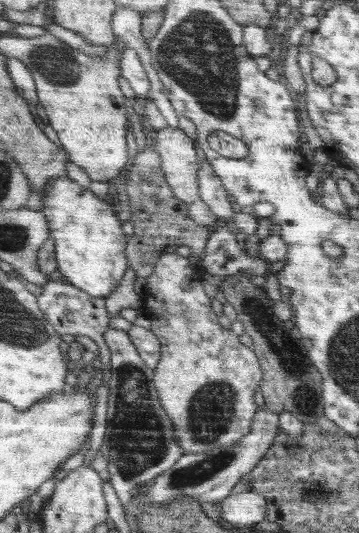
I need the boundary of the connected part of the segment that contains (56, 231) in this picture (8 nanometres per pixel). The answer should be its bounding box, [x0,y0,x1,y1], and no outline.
[43,178,127,298]

